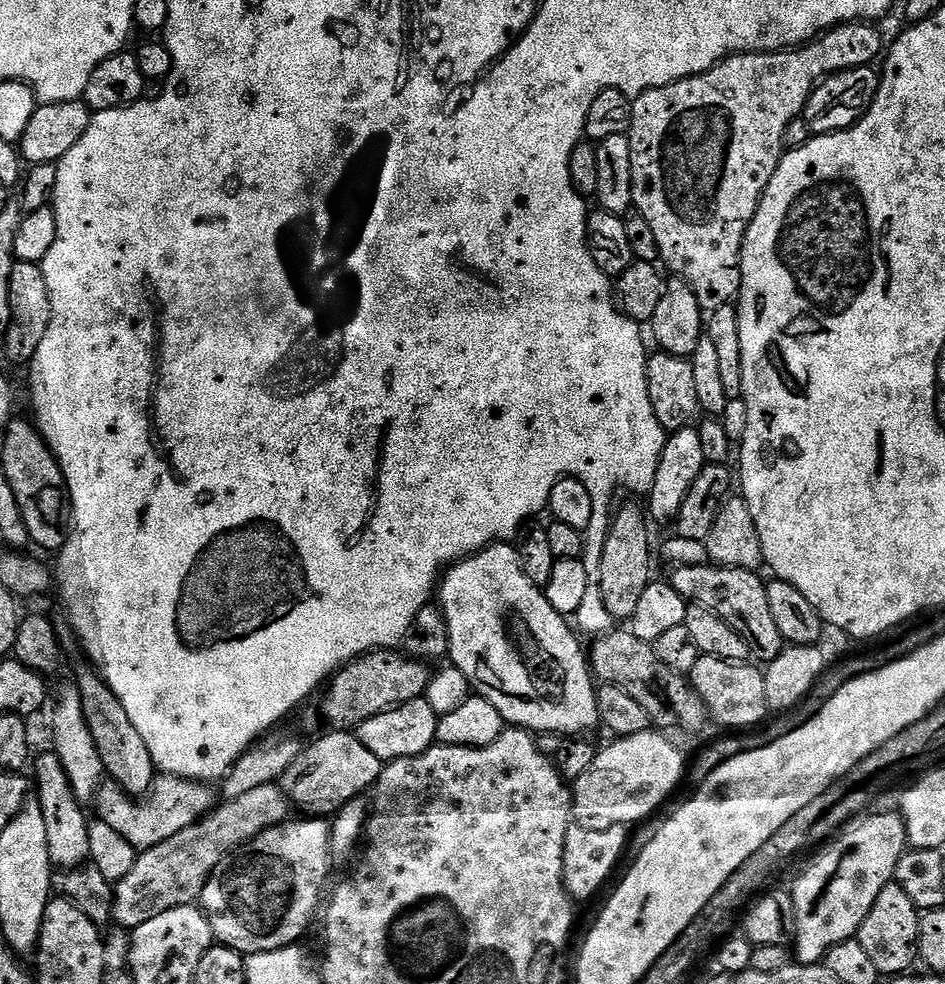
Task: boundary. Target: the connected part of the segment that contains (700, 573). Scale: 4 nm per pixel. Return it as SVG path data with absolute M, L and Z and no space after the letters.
M709 562L702 566L673 567L671 571L670 583L674 586L674 590L678 590L678 594L682 594L685 600L692 604L701 604L702 607L718 614L718 618L725 620L748 643L749 653L753 657L757 656L755 657L757 661L767 662L778 658L778 654L784 652L786 641L782 638L782 634L778 634L778 626L770 614L770 602L766 598L767 583L763 579L760 581L753 569L721 568L720 565Z

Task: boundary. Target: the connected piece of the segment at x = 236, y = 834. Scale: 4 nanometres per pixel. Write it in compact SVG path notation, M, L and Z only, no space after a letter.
M279 783L258 786L224 803L174 837L137 855L130 872L114 884L116 901L112 914L119 927L131 930L142 926L142 922L150 922L150 918L158 918L158 914L166 914L166 910L199 901L210 874L224 859L240 845L267 828L283 824L290 816L290 801Z

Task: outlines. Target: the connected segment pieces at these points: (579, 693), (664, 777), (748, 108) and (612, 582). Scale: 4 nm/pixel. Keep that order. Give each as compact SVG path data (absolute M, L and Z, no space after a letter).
M497 542L489 544L488 547L480 552L476 552L473 556L468 556L465 560L451 565L443 573L442 579L439 581L438 604L442 609L444 619L448 621L450 642L446 646L446 652L450 657L451 667L457 668L466 677L469 685L479 695L485 696L495 706L498 714L502 714L505 722L517 728L523 728L533 734L541 734L540 732L561 732L561 737L564 738L576 738L581 734L588 734L591 728L599 729L601 727L600 710L598 708L598 698L596 697L598 684L594 679L589 657L586 655L585 649L584 652L580 649L580 644L576 641L577 633L574 631L573 625L565 617L560 616L558 610L554 610L554 606L550 606L550 602L544 596L543 587L530 582L530 578L520 561L520 553L511 543Z
M660 730L639 732L633 736L613 739L613 744L601 747L590 770L574 781L572 815L584 828L596 825L622 824L636 826L649 819L648 815L675 790L686 776L684 756Z
M868 22L842 24L799 48L782 52L741 52L721 60L708 72L688 76L670 86L651 88L633 99L632 203L638 215L650 222L654 238L658 238L663 267L692 287L705 313L717 312L739 297L744 235L786 151L784 135L790 122L803 113L821 80L848 68L871 65L872 59L885 51L886 40L884 44L876 28L879 27Z
M624 504L615 509L610 520L610 531L606 546L602 550L602 570L600 571L600 593L606 608L615 621L631 621L646 586L653 583L652 544L648 541L649 517L645 509L636 504Z

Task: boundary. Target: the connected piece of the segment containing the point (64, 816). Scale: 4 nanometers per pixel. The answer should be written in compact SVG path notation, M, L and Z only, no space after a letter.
M49 754L37 762L34 796L42 806L42 814L46 818L46 842L53 865L63 870L77 868L78 865L85 863L91 857L90 820L84 817L84 812L80 809L83 808L82 802L76 797L59 756Z

